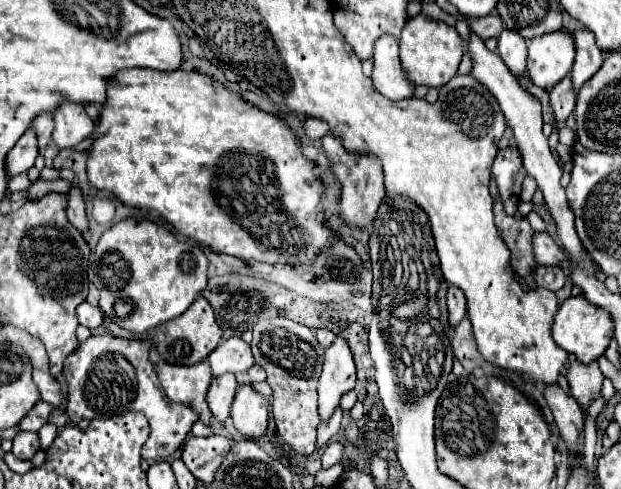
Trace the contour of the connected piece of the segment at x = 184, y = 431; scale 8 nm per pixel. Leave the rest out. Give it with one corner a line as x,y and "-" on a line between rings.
92,335
82,341
64,361
62,377
66,381
66,415
72,423
106,415
140,411
150,423
150,439
142,445
142,459
158,459
174,453
186,439
198,415
192,407
168,401
154,367
148,359
152,343
148,339
116,339
112,335

